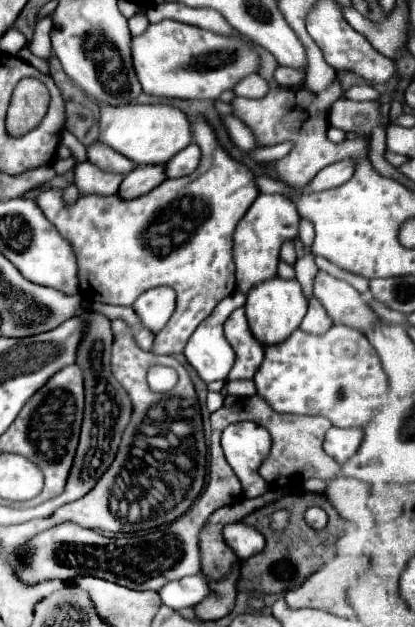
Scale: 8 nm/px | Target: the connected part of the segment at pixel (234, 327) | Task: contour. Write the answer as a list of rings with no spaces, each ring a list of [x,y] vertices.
[[[238,307],[230,313],[228,321],[224,323],[224,335],[236,353],[236,363],[228,375],[228,381],[252,379],[262,365],[260,361],[264,357],[264,347],[250,333],[244,307]]]

